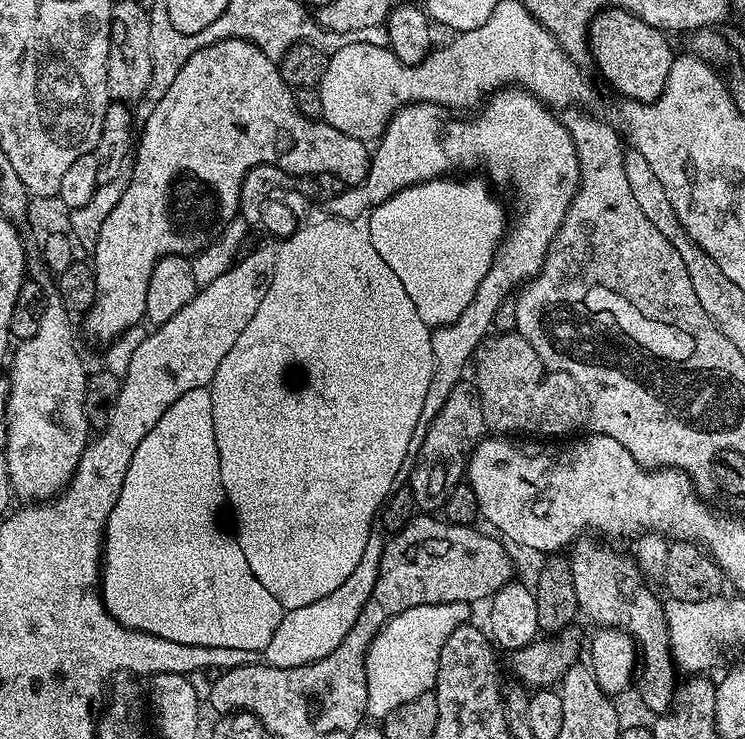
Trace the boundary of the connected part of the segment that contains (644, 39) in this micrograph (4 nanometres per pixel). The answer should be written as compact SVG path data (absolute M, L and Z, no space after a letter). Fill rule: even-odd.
M606 8L592 19L588 27L590 56L621 97L650 104L657 100L668 84L674 51L655 23L638 18L621 8Z

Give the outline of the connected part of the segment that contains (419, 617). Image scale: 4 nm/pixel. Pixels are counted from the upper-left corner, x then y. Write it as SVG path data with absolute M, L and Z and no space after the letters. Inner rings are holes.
M450 602L449 604L427 604L426 606L414 606L410 610L402 610L402 614L393 616L387 620L368 651L366 658L366 686L368 687L368 711L369 717L382 718L390 714L390 710L398 710L402 702L410 702L410 698L418 698L418 694L431 692L436 687L436 671L442 654L442 646L446 646L446 640L458 626L469 623L469 605L462 602Z

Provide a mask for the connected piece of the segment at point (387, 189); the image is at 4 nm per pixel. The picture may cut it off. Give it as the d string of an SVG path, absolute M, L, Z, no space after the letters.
M519 86L497 91L490 103L489 116L480 116L473 124L462 125L460 136L452 132L452 124L448 121L449 113L439 104L405 104L394 113L384 128L383 136L375 145L368 165L368 177L358 185L340 190L344 192L338 193L328 204L332 211L329 213L333 217L347 221L363 217L404 188L447 177L451 173L448 171L456 164L452 155L464 160L468 152L484 156L489 170L498 179L512 180L517 198L524 203L525 212L520 220L520 228L513 232L511 229L507 233L470 306L462 310L453 324L432 328L432 349L436 365L434 378L430 378L430 390L426 390L422 415L418 418L410 442L408 455L412 458L420 452L432 419L438 410L442 410L442 402L446 402L450 390L454 390L454 386L465 379L464 367L467 366L472 351L485 343L484 335L487 334L496 311L503 306L504 299L508 295L511 297L514 290L540 273L548 248L562 226L564 215L572 206L576 189L580 187L580 163L576 147L570 138L568 127L553 109Z

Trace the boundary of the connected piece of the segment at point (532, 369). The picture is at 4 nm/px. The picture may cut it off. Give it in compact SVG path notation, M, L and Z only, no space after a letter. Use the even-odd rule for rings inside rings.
M509 330L505 336L500 336L492 345L489 343L487 347L483 349L484 357L480 360L480 369L476 372L476 377L474 377L474 383L476 389L480 392L480 401L482 402L482 414L484 415L484 423L493 433L496 434L520 434L516 432L533 432L533 437L536 438L556 438L552 436L564 436L560 438L568 438L573 434L579 433L580 427L586 424L586 401L584 399L584 393L581 392L578 382L574 382L574 378L570 378L570 374L565 372L557 372L555 368L549 368L545 364L544 360L538 355L534 350L534 346L530 346L530 342L526 337L517 334L515 331Z

